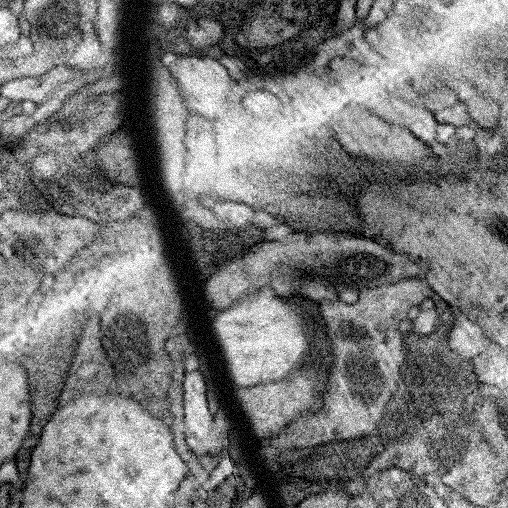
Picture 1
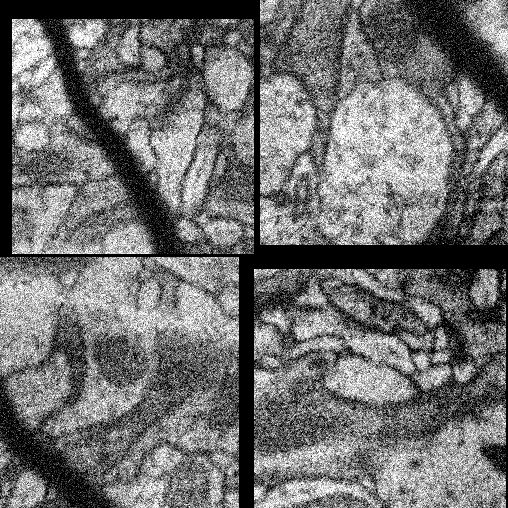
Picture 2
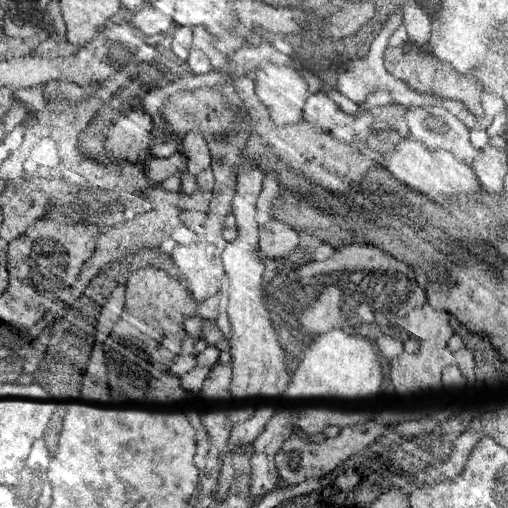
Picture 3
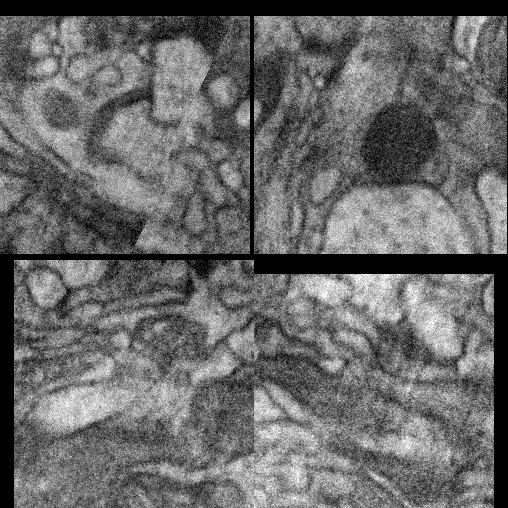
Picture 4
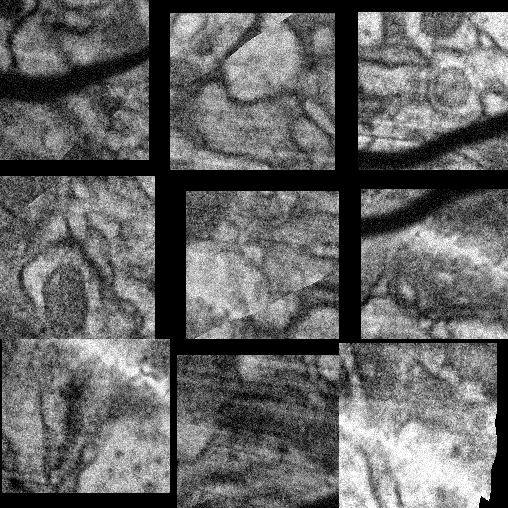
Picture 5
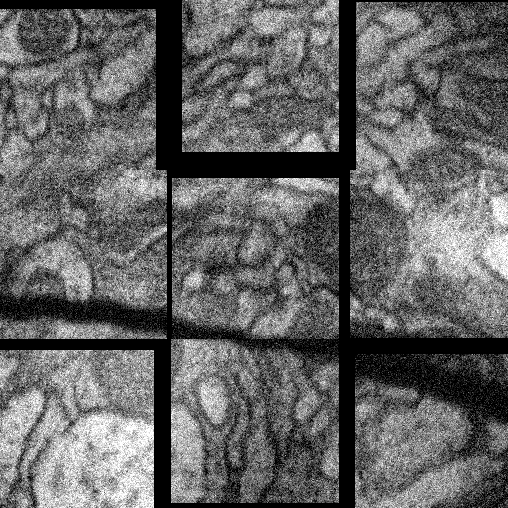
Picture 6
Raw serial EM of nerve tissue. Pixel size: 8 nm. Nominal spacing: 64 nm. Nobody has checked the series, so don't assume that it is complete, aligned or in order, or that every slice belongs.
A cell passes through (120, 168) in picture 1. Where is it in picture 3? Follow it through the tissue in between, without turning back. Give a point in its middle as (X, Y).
(129, 138)

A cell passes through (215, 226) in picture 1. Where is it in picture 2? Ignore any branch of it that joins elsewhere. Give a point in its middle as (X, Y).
(188, 233)

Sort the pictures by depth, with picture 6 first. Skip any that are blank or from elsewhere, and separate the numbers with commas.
6, 4, 5, 3, 2, 1

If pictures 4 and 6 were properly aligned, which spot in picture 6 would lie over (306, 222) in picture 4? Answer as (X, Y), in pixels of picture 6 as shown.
(224, 448)

